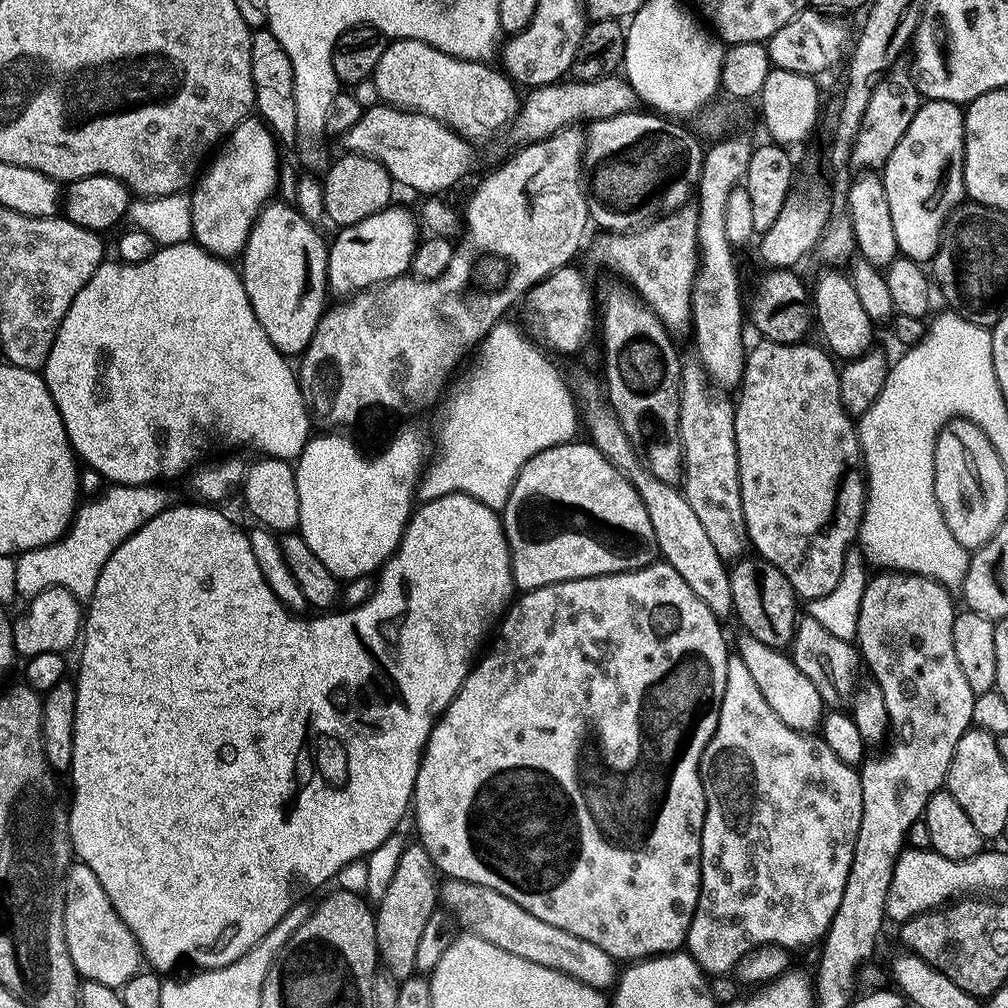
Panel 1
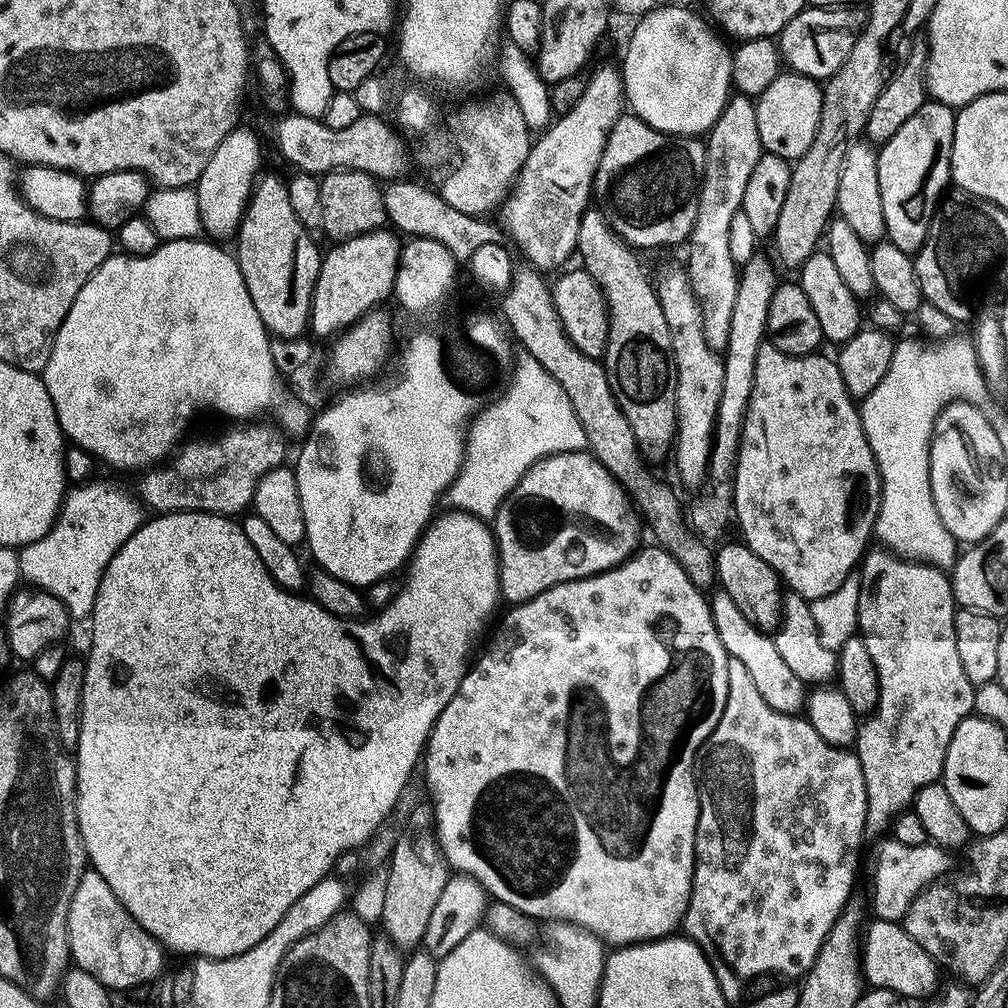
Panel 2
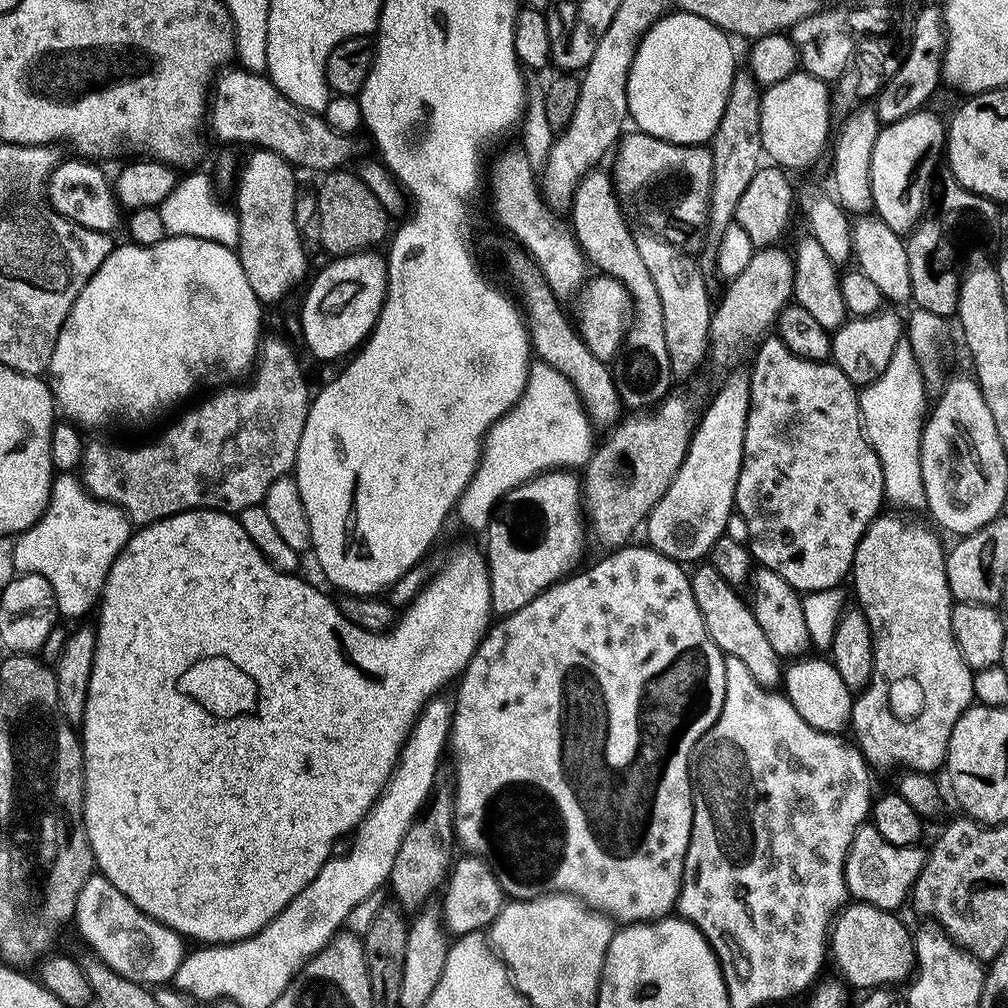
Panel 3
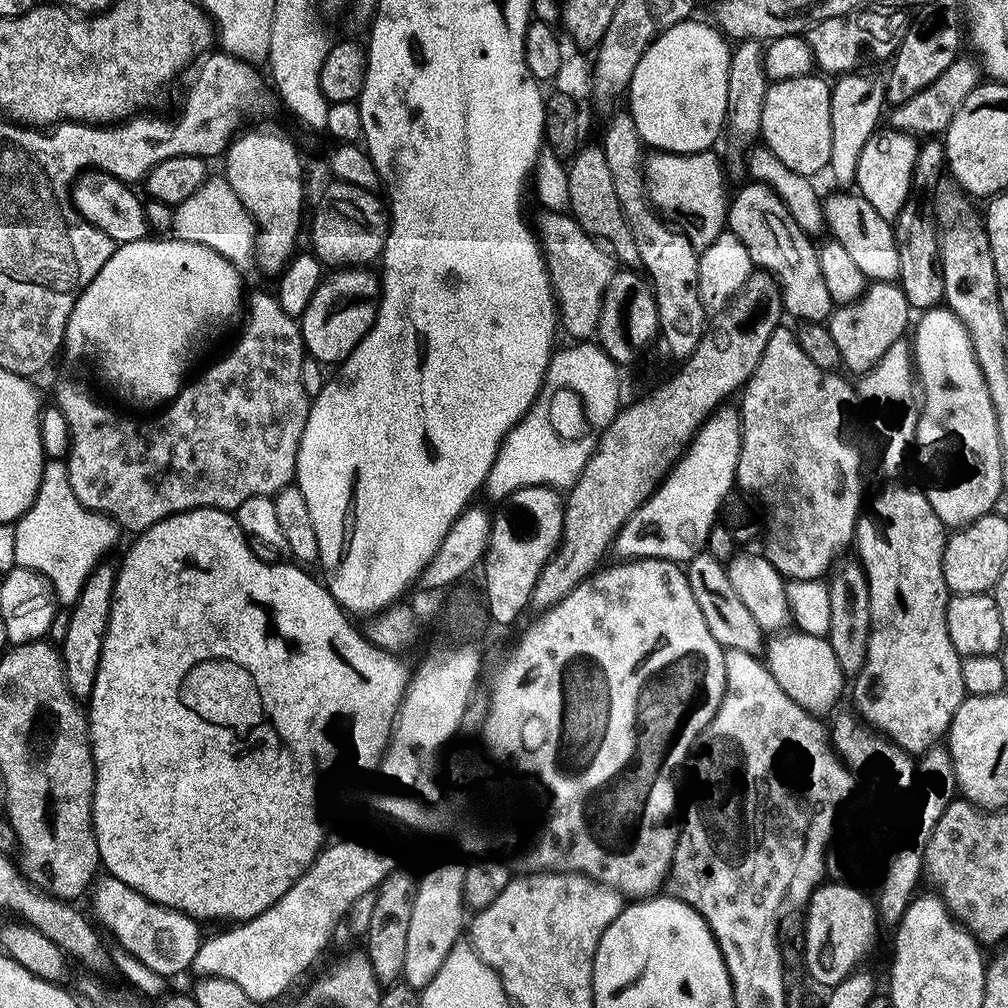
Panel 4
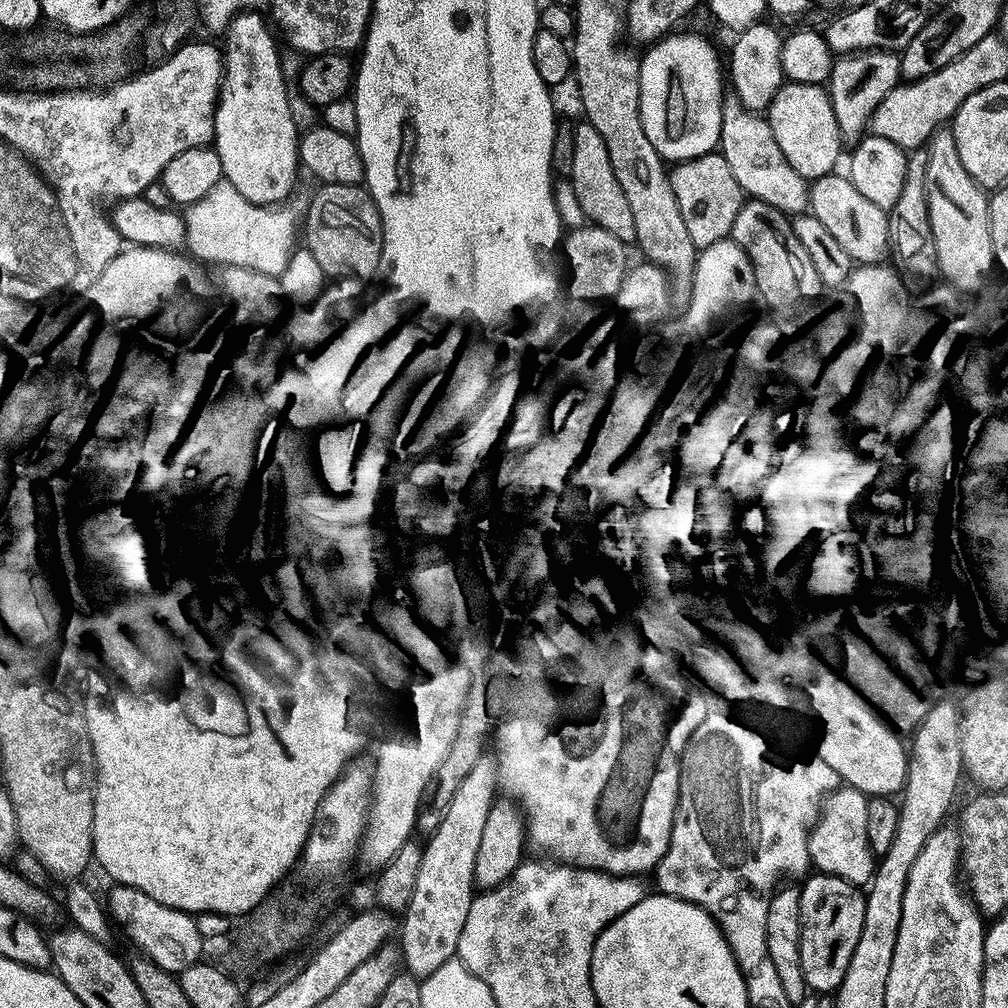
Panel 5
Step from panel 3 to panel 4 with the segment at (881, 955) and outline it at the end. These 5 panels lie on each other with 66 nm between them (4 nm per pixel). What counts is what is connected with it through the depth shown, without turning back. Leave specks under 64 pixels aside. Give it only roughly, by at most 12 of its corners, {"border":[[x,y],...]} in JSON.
{"border":[[821,884],[806,905],[804,960],[836,988],[876,944],[873,897]]}

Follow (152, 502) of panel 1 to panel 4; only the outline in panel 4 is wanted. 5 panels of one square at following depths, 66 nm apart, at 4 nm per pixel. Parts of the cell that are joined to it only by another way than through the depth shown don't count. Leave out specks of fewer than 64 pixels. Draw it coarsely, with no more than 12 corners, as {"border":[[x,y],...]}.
{"border":[[63,459],[15,521],[21,568],[70,606],[122,535],[75,497]]}

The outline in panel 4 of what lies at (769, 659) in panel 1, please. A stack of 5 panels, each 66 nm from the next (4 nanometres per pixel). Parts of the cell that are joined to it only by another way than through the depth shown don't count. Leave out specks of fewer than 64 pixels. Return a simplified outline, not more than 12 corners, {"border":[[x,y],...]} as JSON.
{"border":[[721,560],[686,564],[690,594],[720,647],[762,648],[760,627]]}

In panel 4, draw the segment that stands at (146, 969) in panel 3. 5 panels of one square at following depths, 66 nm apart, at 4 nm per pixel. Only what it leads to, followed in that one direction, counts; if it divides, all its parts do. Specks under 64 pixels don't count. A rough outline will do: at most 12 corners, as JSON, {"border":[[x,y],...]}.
{"border":[[109,875],[91,915],[165,978],[191,969],[201,925]]}

